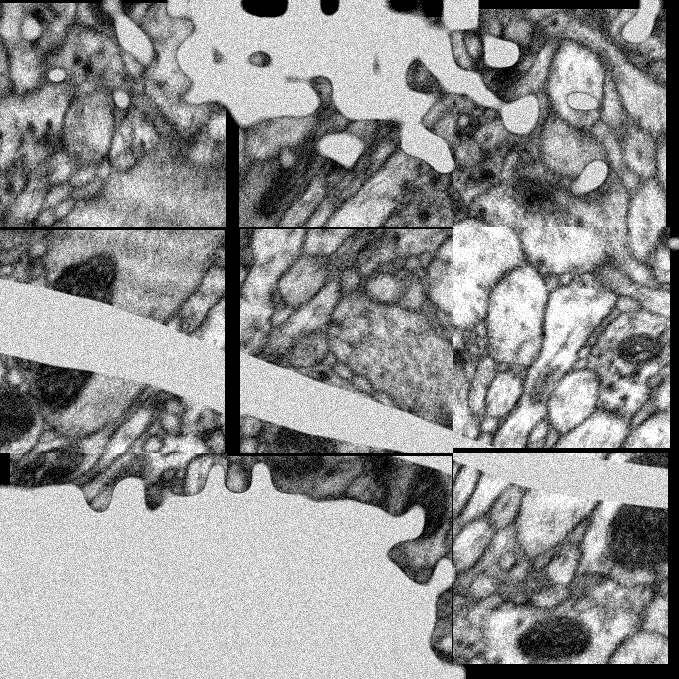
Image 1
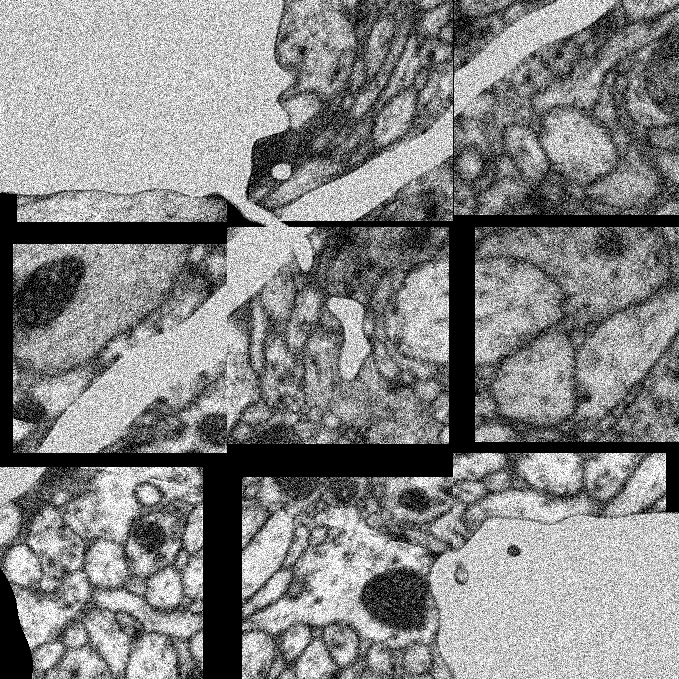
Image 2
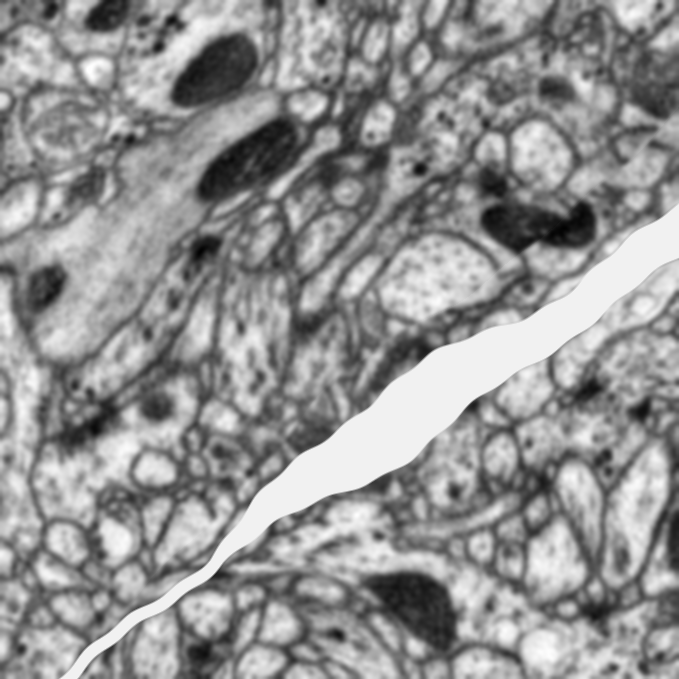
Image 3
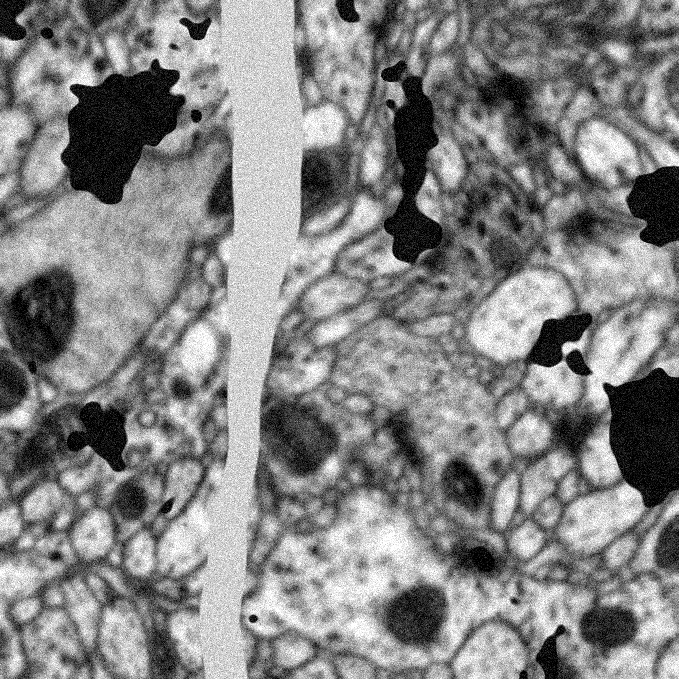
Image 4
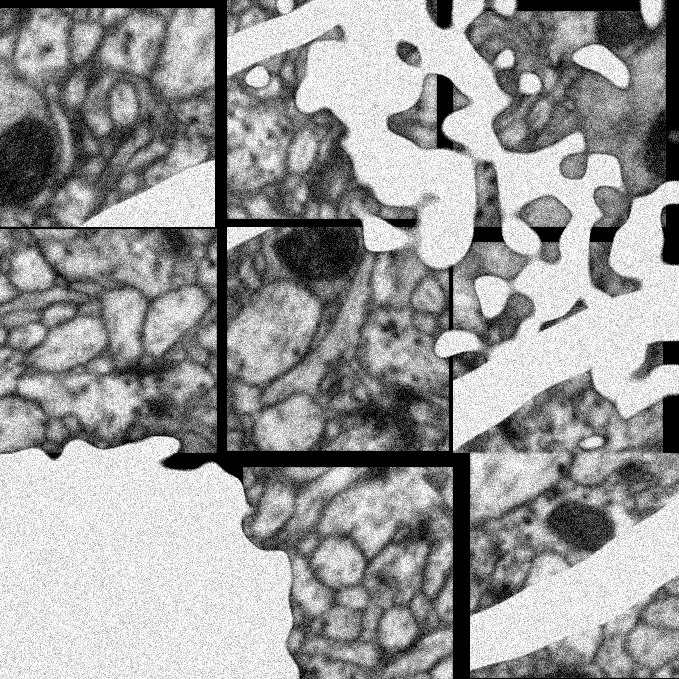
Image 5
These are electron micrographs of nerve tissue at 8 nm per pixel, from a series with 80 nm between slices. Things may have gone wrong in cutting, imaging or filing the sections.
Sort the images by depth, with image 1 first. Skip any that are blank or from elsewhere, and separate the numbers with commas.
1, 4, 2, 3, 5

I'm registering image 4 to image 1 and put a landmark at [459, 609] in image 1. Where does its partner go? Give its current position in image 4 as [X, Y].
[535, 593]

